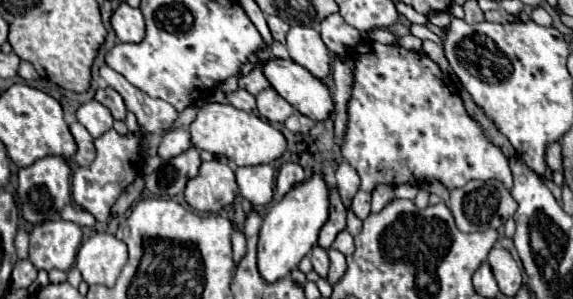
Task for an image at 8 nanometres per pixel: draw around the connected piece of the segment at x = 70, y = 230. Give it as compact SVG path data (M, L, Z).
M53 219L35 225L29 243L29 261L37 269L69 271L83 239L83 227L73 221Z

